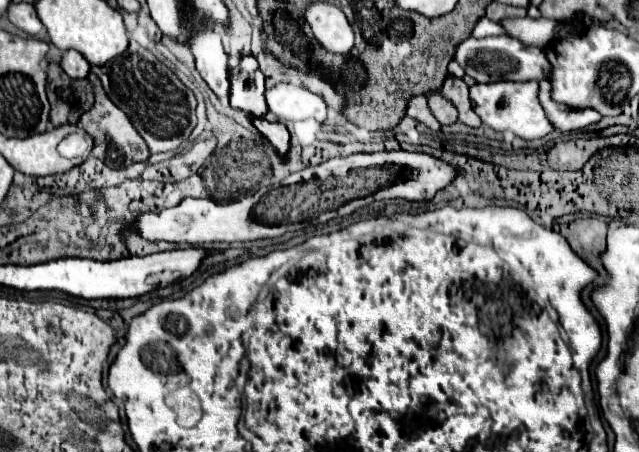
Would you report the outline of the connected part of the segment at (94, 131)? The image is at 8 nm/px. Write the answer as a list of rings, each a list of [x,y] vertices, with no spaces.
[[[90,73],[88,75],[88,81],[92,83],[94,87],[94,95],[96,95],[96,103],[80,117],[80,125],[82,129],[94,139],[94,149],[92,153],[102,161],[106,163],[108,167],[112,169],[122,169],[122,167],[130,167],[132,163],[136,161],[146,161],[150,157],[150,151],[148,151],[148,145],[144,143],[144,139],[140,137],[140,133],[136,131],[136,127],[132,125],[132,121],[128,119],[128,115],[118,109],[110,99],[108,95],[104,93],[102,85],[100,85],[100,79]]]

